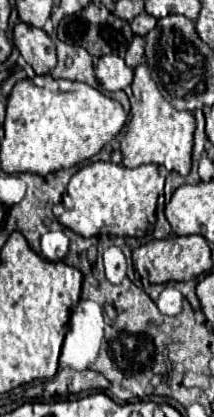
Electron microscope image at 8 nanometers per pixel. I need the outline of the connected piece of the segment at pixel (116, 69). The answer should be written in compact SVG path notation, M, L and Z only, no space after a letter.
M108 54L98 60L96 78L110 92L124 90L132 84L132 68L128 68L120 56Z

